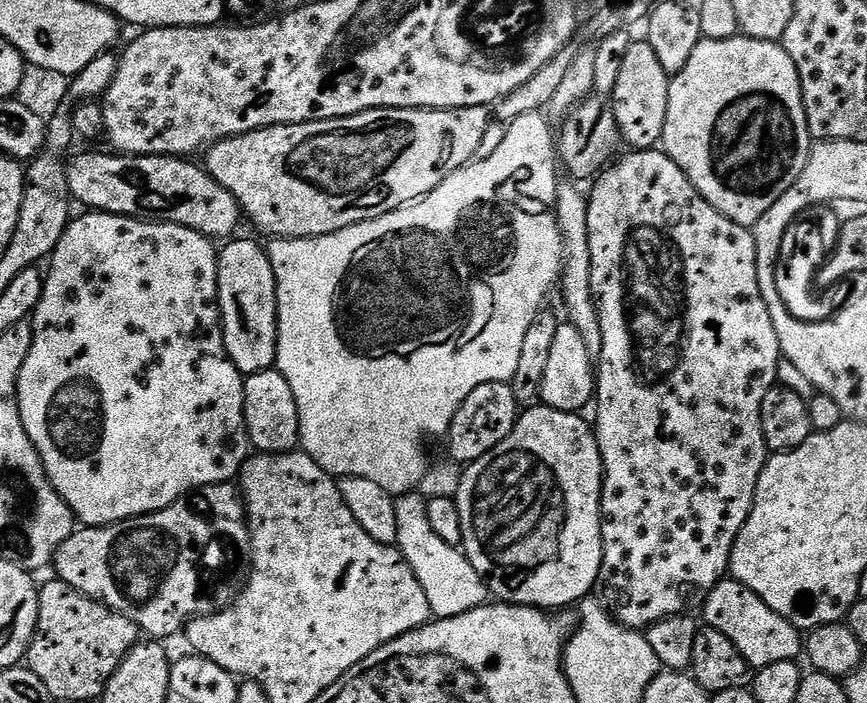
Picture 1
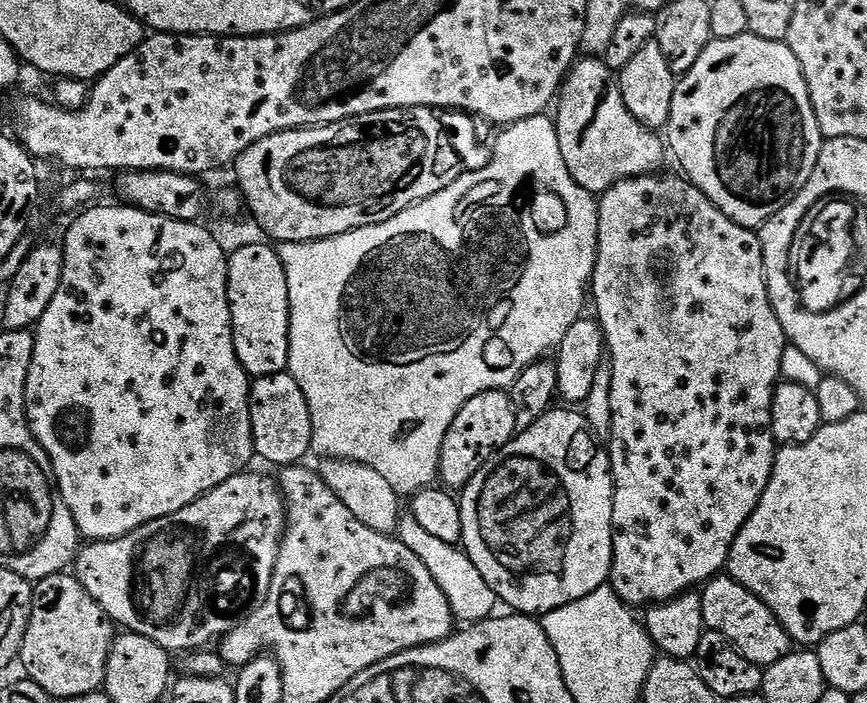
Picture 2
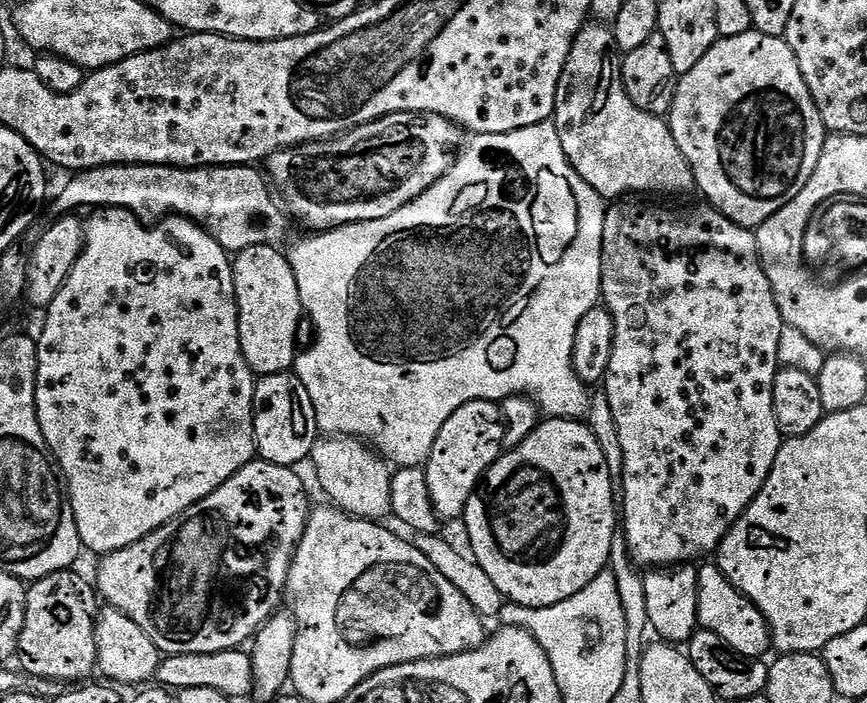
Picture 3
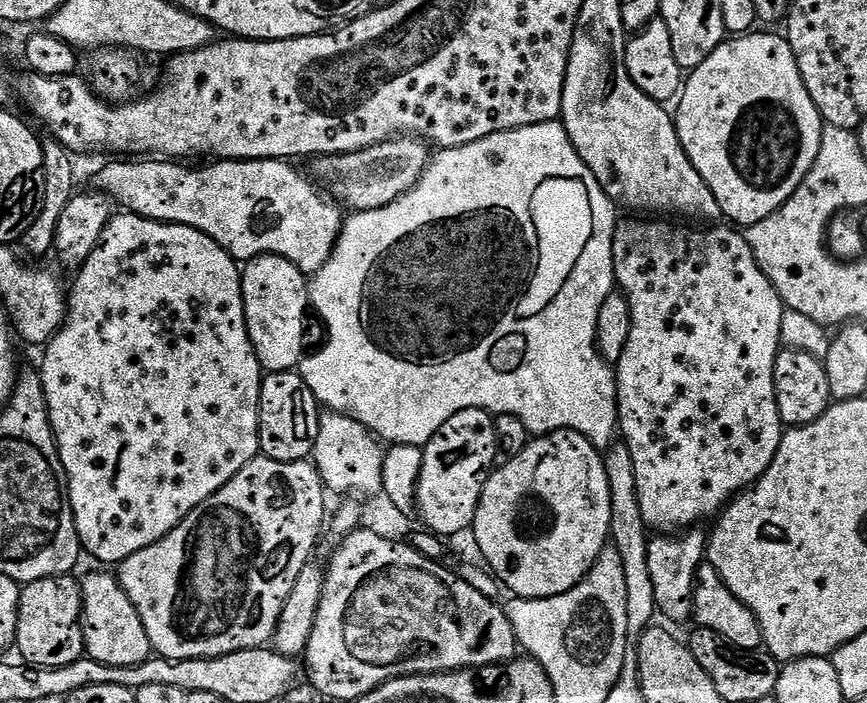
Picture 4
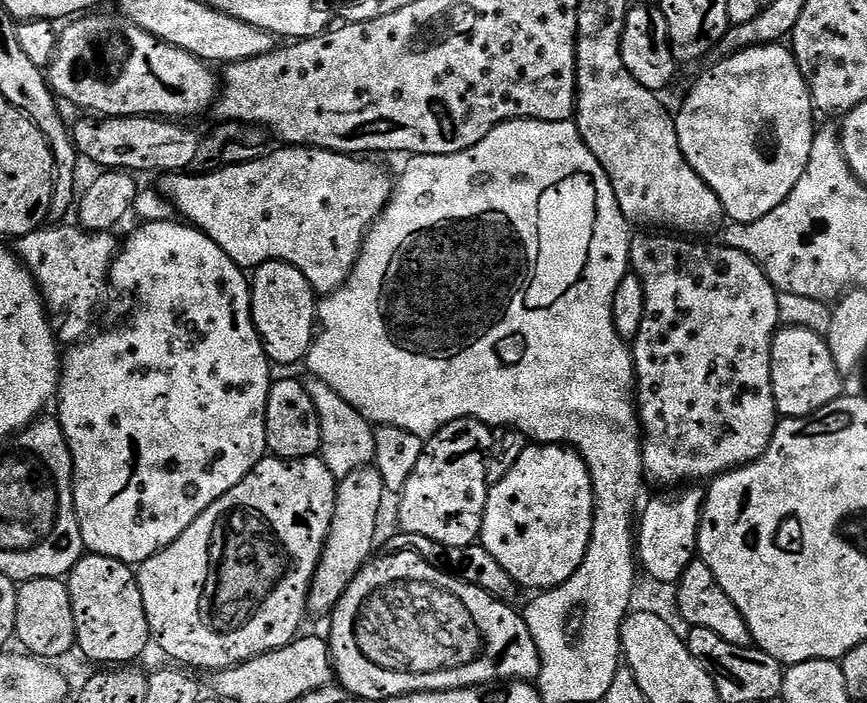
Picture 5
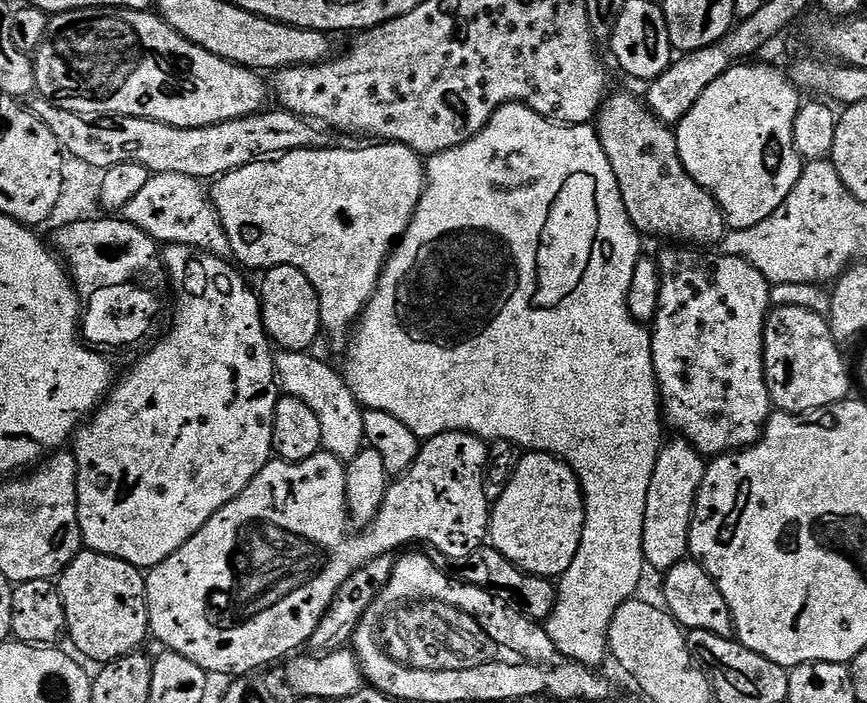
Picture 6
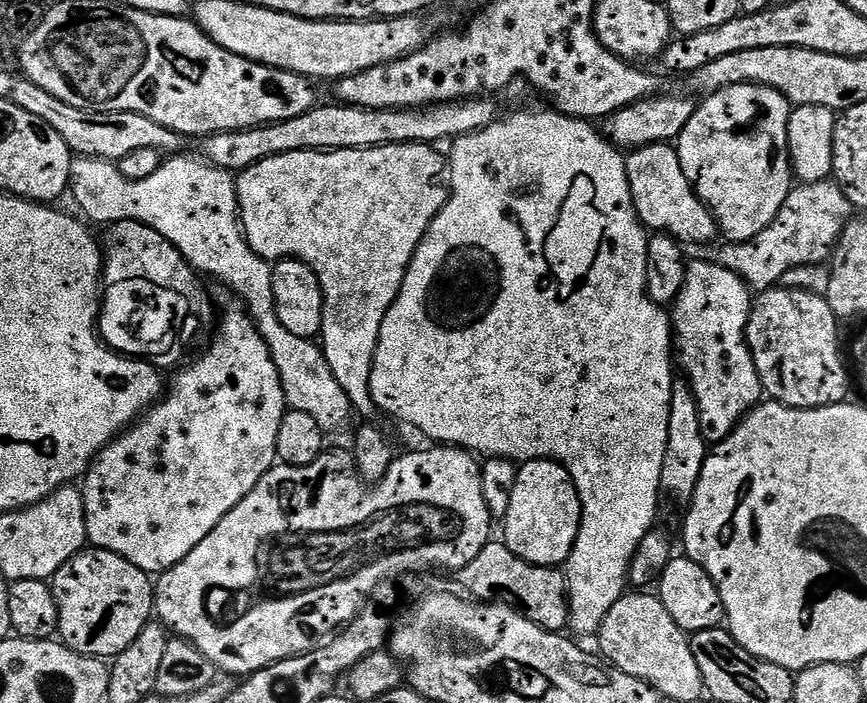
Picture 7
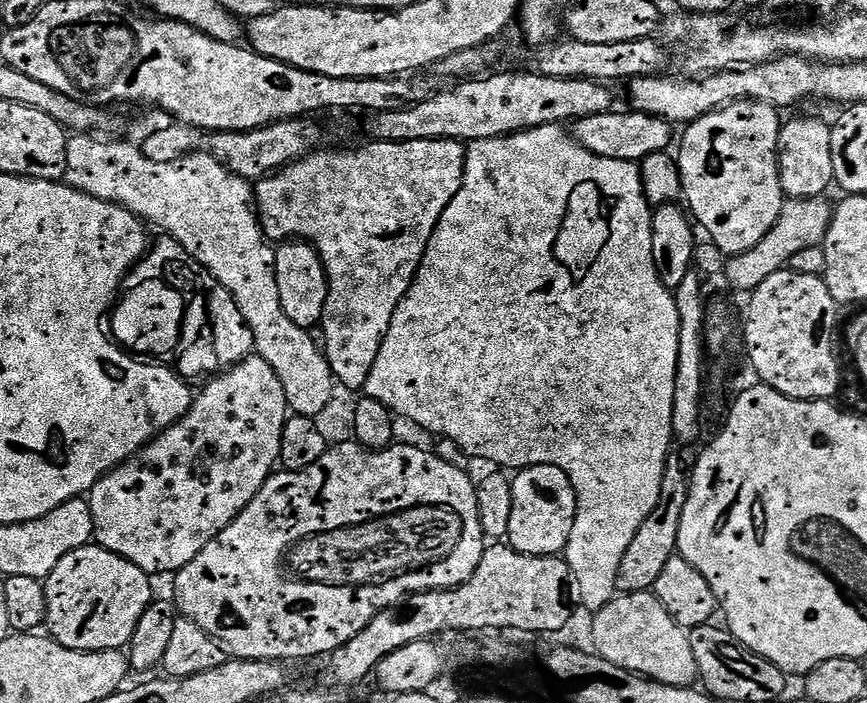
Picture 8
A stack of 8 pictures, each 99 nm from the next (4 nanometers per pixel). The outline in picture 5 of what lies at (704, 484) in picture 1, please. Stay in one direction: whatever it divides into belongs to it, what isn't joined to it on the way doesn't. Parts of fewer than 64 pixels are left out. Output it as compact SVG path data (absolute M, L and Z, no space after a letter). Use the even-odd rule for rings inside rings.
M668 234L637 235L630 250L631 271L644 283L646 290L646 318L642 318L642 330L638 330L631 345L632 359L636 361L636 399L642 421L642 451L644 474L656 484L680 484L685 482L708 482L734 468L743 468L765 452L778 423L774 402L774 390L770 382L770 354L772 339L781 327L778 318L778 293L752 257L742 250L727 246L708 246L706 242L691 242L686 238L675 238Z

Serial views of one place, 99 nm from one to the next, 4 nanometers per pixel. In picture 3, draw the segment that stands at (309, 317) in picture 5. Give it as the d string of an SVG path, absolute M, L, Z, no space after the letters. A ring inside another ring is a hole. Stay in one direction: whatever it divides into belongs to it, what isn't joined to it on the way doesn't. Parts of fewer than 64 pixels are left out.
M271 244L250 246L246 250L235 253L232 260L232 277L238 306L238 334L242 342L242 354L257 377L289 371L295 365L298 355L296 335L300 332L300 316L302 320L298 282L294 278L292 263L287 255L283 251L280 253L278 249L279 247Z

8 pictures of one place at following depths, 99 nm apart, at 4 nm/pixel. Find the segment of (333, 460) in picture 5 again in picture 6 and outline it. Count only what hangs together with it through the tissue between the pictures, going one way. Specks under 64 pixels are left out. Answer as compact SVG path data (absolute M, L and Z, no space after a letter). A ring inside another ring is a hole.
M277 351L275 357L279 387L283 395L298 398L306 402L310 410L314 410L314 415L318 417L318 426L322 426L323 451L334 454L345 462L353 460L366 447L365 409L357 402L343 375L337 369L335 372L326 361L312 355L308 352Z

